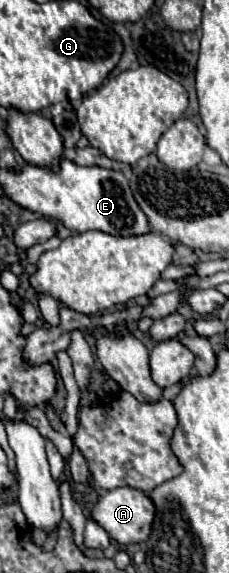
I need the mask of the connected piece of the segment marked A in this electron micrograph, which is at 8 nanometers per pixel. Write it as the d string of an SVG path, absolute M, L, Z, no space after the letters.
M122 486L106 492L96 502L96 506L92 508L92 520L96 520L118 544L138 544L148 540L148 534L152 532L154 512L156 512L154 502L146 492L130 486Z

